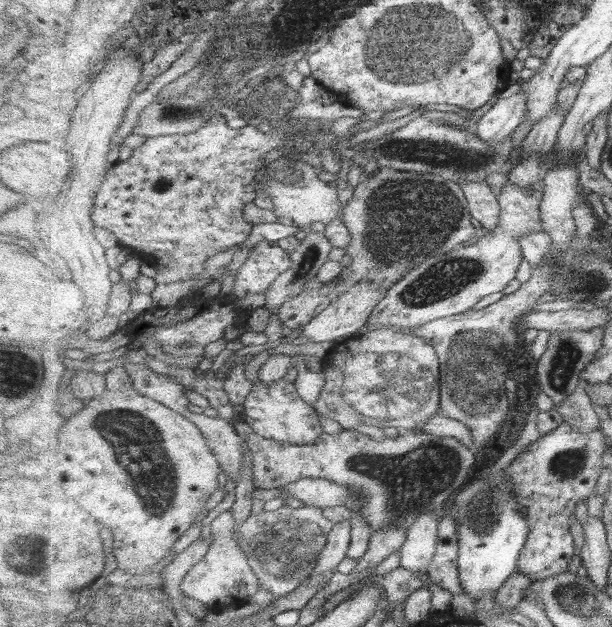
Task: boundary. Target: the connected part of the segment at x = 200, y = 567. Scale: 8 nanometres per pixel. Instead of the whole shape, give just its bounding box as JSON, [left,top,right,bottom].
[181,509,261,611]

